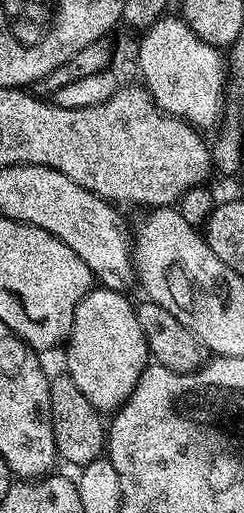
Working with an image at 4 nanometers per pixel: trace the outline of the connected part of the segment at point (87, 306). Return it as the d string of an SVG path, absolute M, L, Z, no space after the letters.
M93 287L78 303L74 311L72 330L68 332L66 346L68 345L68 366L66 372L69 377L78 383L82 395L90 399L90 403L101 414L108 415L120 408L134 391L142 371L150 364L148 344L142 335L142 327L138 323L136 305L128 302L123 292L118 289L105 289Z

